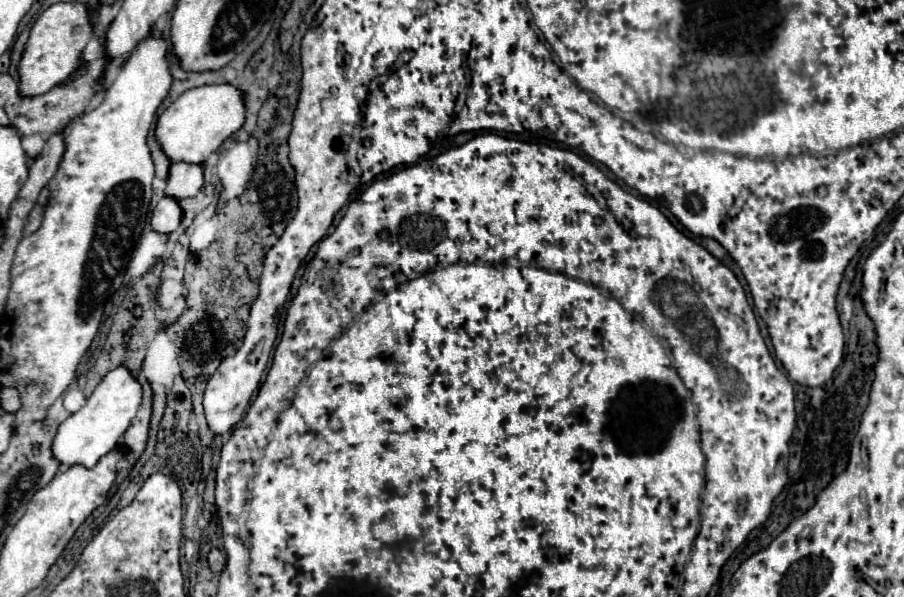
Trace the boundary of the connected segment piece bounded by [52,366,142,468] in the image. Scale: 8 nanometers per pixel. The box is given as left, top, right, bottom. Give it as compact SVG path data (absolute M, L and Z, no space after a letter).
M124 366L108 372L104 380L96 386L92 396L86 400L86 404L60 424L52 440L52 456L60 462L62 468L70 468L76 464L84 468L94 468L102 456L118 448L120 438L126 432L130 420L136 416L140 402L142 388Z

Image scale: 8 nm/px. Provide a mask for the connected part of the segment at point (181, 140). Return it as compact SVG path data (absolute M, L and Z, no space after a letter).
M230 84L220 86L200 86L186 90L178 100L174 100L158 118L154 138L170 162L202 164L220 144L238 132L244 124L244 98L242 92Z

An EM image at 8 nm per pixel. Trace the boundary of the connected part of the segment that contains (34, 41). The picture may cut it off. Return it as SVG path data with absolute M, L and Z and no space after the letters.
M60 2L46 8L40 14L40 18L34 22L26 48L18 62L20 94L24 94L26 98L32 98L32 94L44 94L56 84L68 80L70 74L78 70L82 50L86 48L90 38L92 38L92 26L90 26L84 4Z

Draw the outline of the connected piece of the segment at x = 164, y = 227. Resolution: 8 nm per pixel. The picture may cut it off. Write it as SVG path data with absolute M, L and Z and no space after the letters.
M162 198L152 212L152 230L160 234L172 234L182 220L182 210L174 198Z

